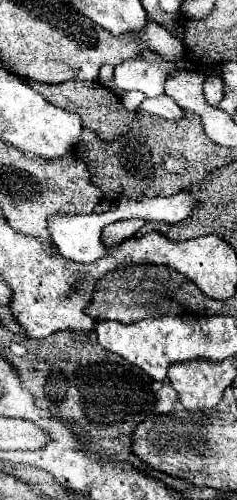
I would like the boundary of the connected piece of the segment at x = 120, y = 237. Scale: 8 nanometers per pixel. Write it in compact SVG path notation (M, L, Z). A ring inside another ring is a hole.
M121 220L121 222L113 222L113 224L109 224L109 226L103 228L101 240L103 240L105 246L121 244L121 242L133 238L143 224L145 224L143 220Z

